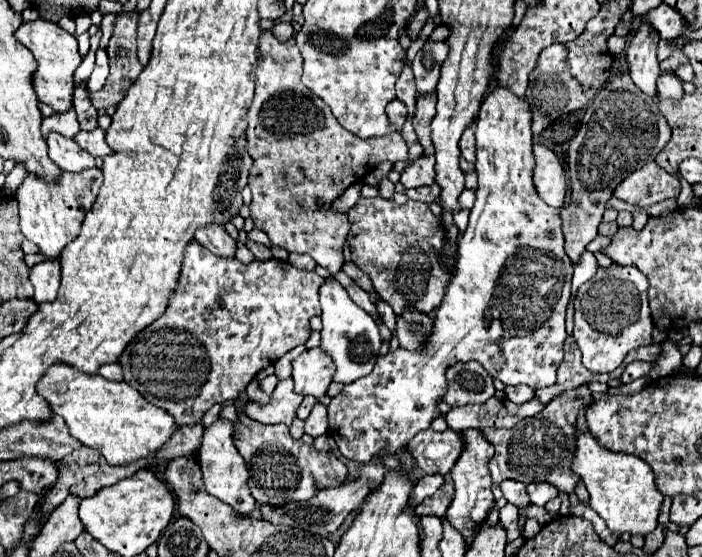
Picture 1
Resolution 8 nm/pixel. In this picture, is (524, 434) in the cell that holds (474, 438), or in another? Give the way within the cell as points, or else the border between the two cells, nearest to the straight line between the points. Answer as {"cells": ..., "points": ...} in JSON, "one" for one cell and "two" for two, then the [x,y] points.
{"cells":"two","points":[[483,429],[486,438],[494,445],[495,448],[494,457],[492,458],[492,460],[490,460],[489,463],[489,469],[492,475],[493,483]]}

